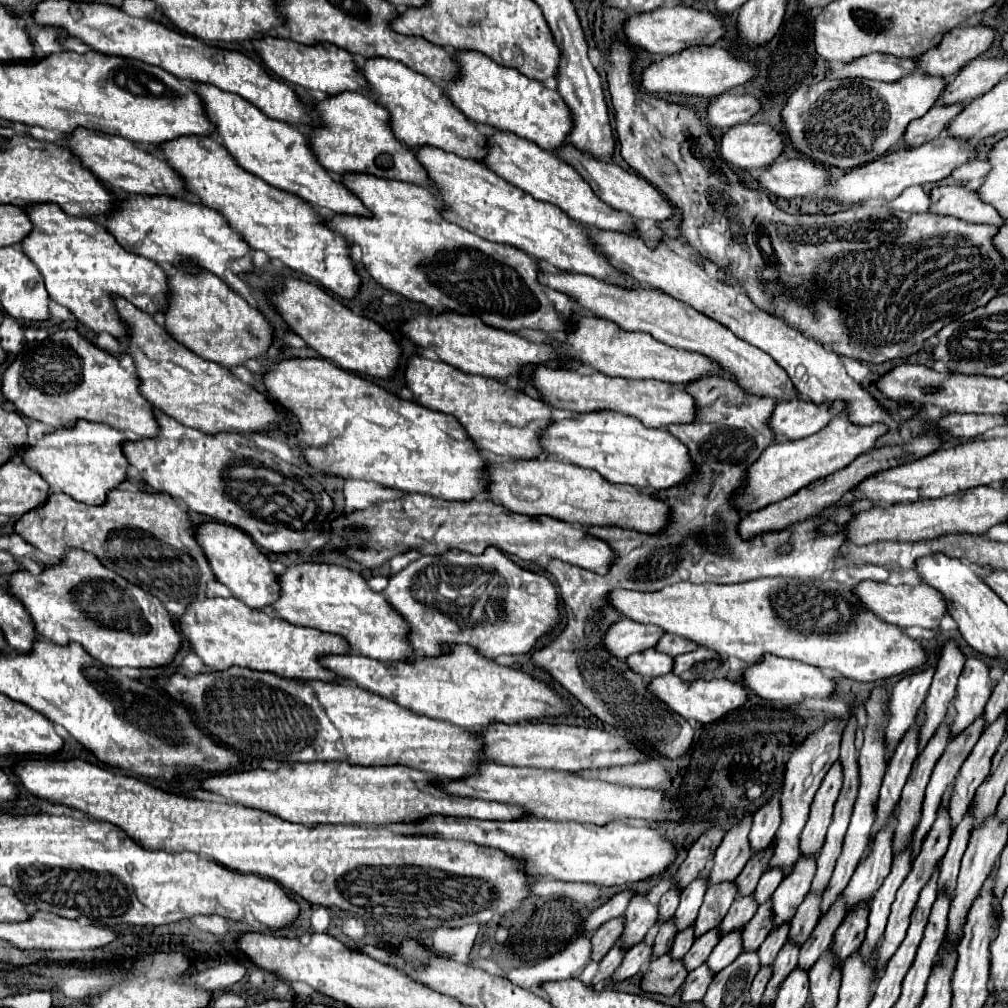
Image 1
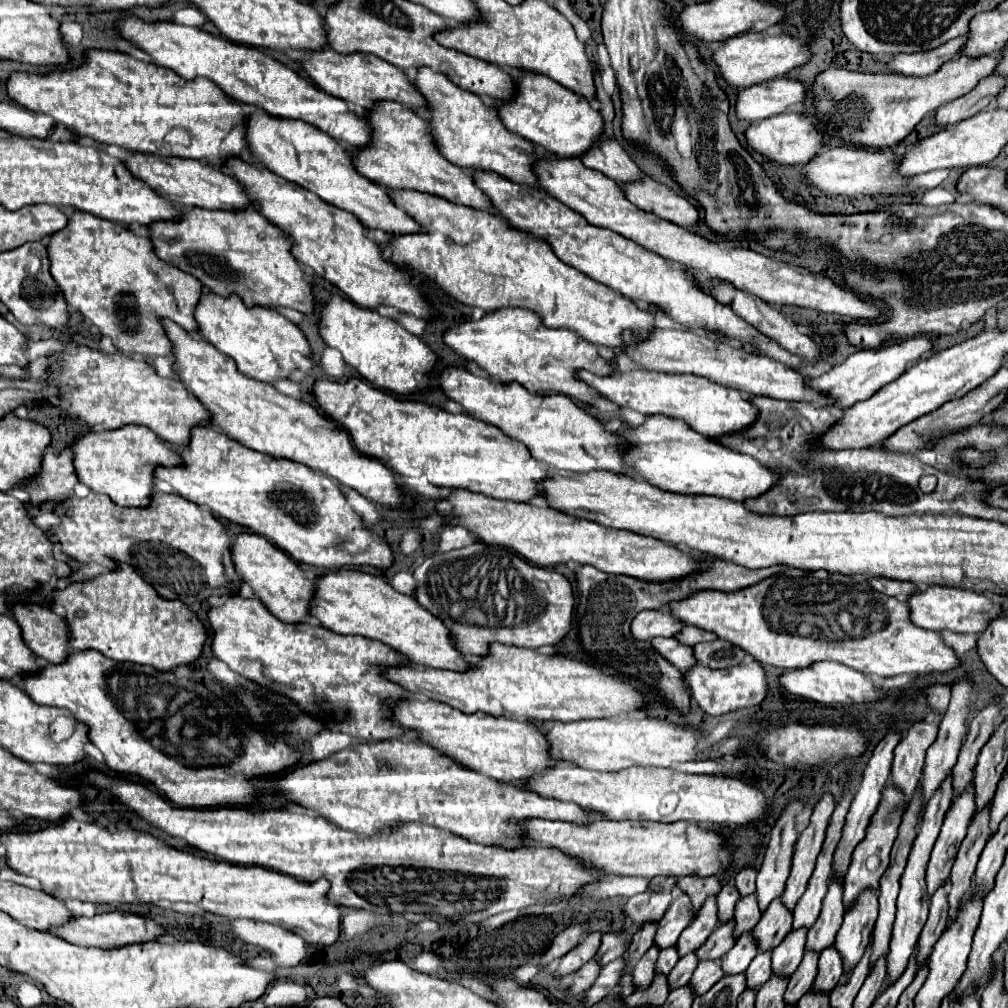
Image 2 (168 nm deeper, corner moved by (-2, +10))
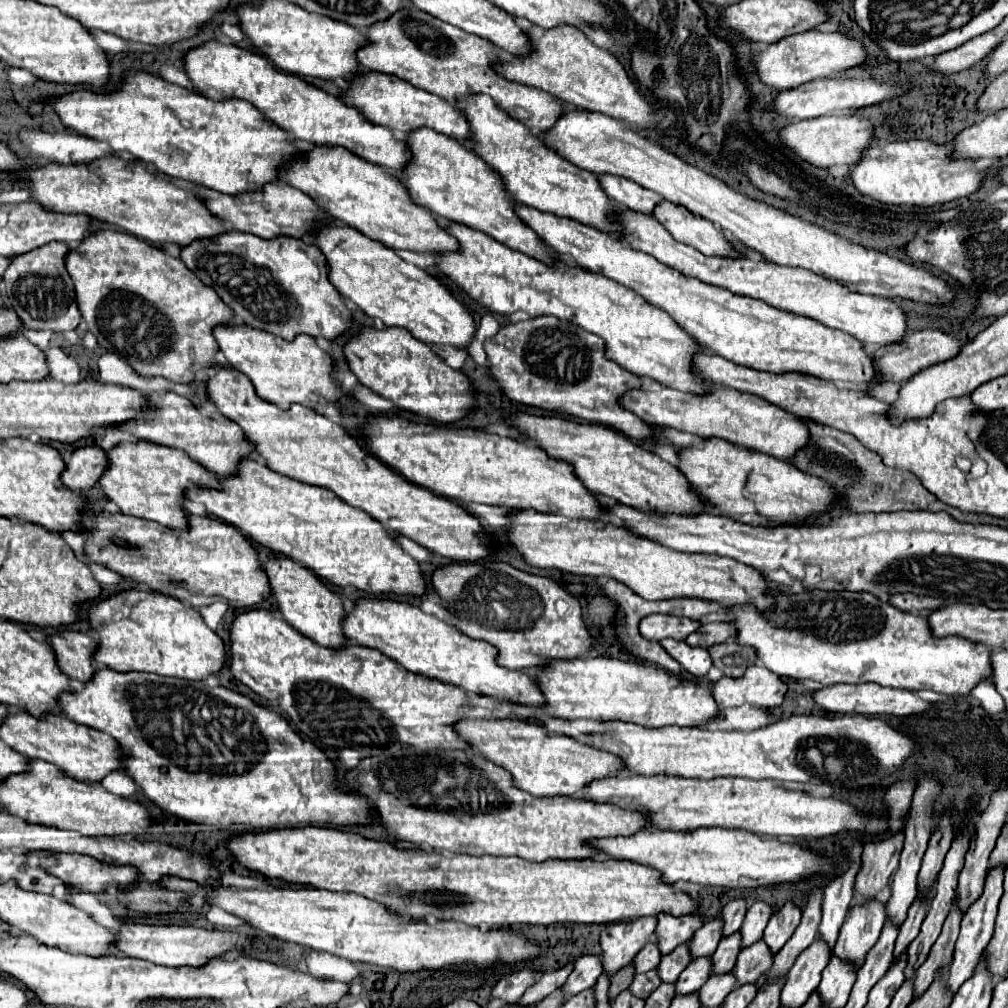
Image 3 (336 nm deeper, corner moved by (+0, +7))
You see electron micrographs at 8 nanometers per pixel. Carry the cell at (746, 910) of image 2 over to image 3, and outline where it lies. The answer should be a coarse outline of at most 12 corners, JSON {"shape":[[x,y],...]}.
{"shape":[[740,932],[722,938],[712,972],[726,974],[740,952]]}

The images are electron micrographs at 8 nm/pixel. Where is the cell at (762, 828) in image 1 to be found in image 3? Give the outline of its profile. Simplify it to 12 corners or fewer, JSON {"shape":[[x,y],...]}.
{"shape":[[738,898],[722,910],[722,936],[742,926],[746,900]]}

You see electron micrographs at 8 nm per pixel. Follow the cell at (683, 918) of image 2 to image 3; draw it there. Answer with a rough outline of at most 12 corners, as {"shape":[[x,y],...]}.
{"shape":[[656,942],[646,944],[634,958],[636,974],[654,970],[660,962]]}

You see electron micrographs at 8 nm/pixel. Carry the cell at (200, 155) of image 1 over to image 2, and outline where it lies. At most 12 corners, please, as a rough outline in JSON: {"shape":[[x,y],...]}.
{"shape":[[228,159],[298,263],[352,303],[430,317],[348,211]]}

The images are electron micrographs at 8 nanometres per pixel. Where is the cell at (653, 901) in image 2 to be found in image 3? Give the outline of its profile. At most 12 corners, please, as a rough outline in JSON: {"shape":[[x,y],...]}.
{"shape":[[654,918],[606,926],[600,934],[604,974],[634,960]]}

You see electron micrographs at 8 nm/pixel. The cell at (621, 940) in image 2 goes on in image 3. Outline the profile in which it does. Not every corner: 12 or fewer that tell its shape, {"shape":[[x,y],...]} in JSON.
{"shape":[[598,956],[574,962],[570,978],[562,986],[566,1000],[596,984],[602,974]]}

